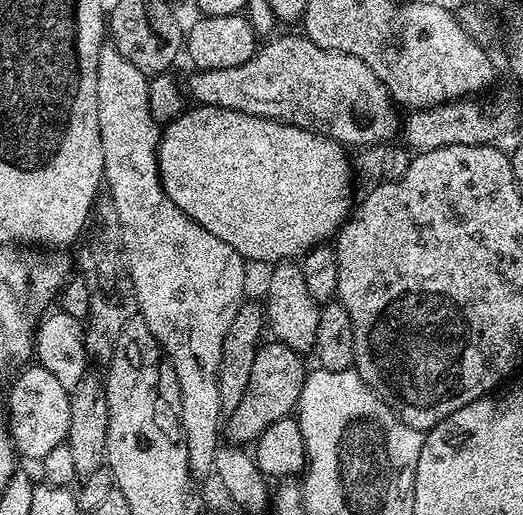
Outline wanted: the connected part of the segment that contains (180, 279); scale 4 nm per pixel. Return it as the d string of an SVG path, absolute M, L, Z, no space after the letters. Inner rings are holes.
M107 44L99 51L99 63L97 64L97 120L101 124L101 152L105 156L105 164L103 165L105 190L113 200L113 208L117 208L117 220L121 224L121 236L123 237L123 253L127 255L127 270L131 273L133 288L135 289L135 299L139 305L138 317L143 318L149 328L149 332L153 332L153 336L159 342L159 347L162 348L168 360L171 361L171 367L177 376L177 384L181 392L179 421L183 424L183 442L187 445L191 473L196 479L199 479L205 477L206 474L210 475L212 473L215 465L215 452L221 445L221 419L224 417L223 409L221 408L221 396L219 395L221 352L225 344L225 336L229 332L229 324L233 324L233 316L237 316L239 307L245 301L243 285L247 282L247 274L243 271L243 266L245 266L244 258L233 248L229 248L229 244L225 244L225 240L213 236L213 232L201 228L193 219L185 216L185 212L181 212L181 208L177 208L173 204L173 200L169 200L169 196L163 190L163 185L159 179L159 156L157 153L161 137L161 126L160 123L155 121L150 112L149 92L147 91L148 81L148 75L143 74L141 68L137 68L135 64L129 64L129 60L125 60L125 56L121 56L121 52L117 52L114 46Z

